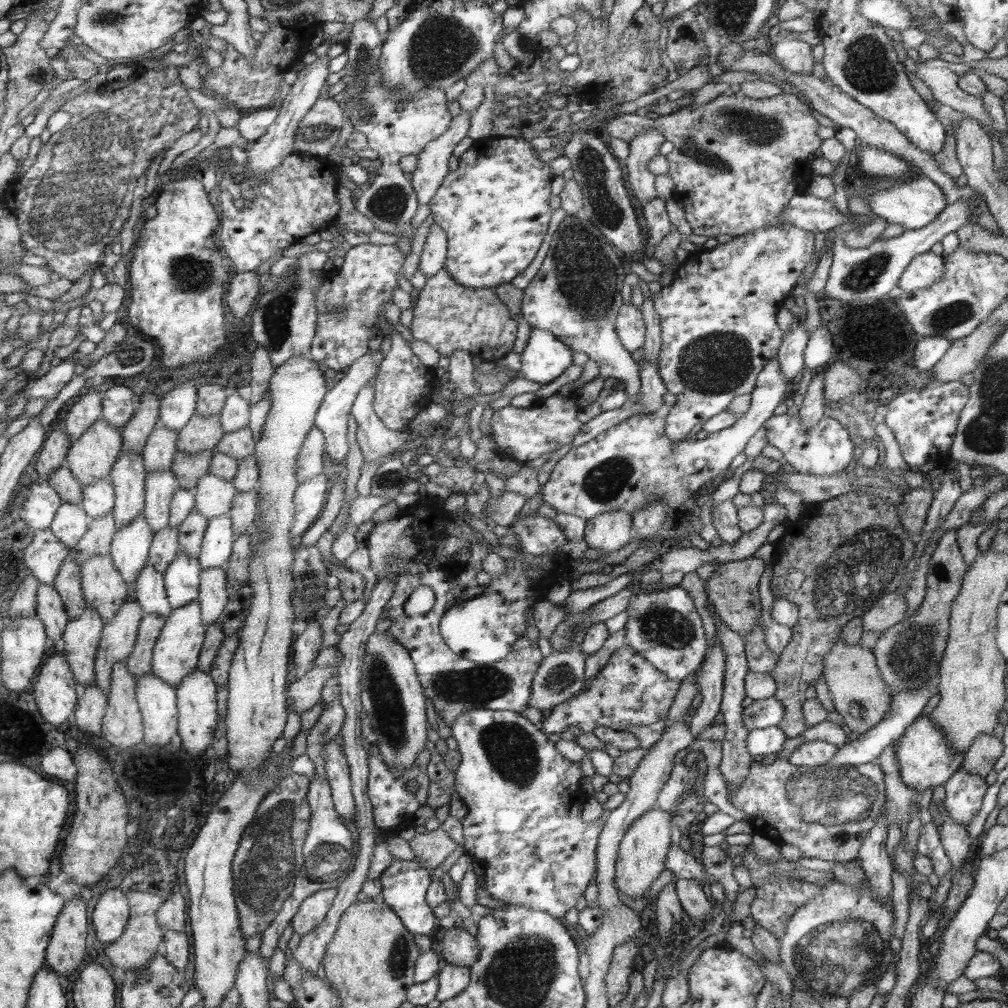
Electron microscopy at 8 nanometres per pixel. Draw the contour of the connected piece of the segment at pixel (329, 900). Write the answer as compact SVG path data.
M338 887L322 889L305 898L291 922L293 932L302 937L320 926L332 910L334 899L337 898Z

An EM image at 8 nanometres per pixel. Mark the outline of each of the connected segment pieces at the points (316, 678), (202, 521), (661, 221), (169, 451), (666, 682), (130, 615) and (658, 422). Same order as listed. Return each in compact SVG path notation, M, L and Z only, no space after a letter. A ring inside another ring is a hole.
M338 665L314 667L310 672L300 676L294 684L290 684L286 700L290 711L302 714L318 704L325 683L338 672L337 668Z
M194 508L179 526L179 552L199 558L209 521Z
M654 199L643 207L642 214L648 225L645 248L656 248L663 238L672 231L672 224L666 211L666 202L661 199Z
M158 423L141 450L147 472L171 470L174 457L178 451L178 434L178 431L170 431Z
M625 646L624 650L616 652L612 655L609 662L590 680L586 680L583 684L583 693L579 693L571 700L566 700L562 704L558 704L552 713L545 721L539 723L541 728L546 734L556 734L568 730L579 732L593 732L596 727L607 726L608 728L624 731L633 726L646 726L649 724L657 723L659 720L666 719L669 714L668 710L673 707L672 702L674 696L680 690L681 684L676 680L670 680L665 673L654 668L652 664L640 653Z
M127 598L125 603L117 610L117 616L114 616L110 623L103 624L95 659L95 684L102 690L102 693L108 694L110 691L110 678L114 665L122 661L126 662L126 659L132 653L136 645L137 631L142 618L144 618L144 612L141 606L136 600L129 600Z
M777 358L769 360L765 370L757 376L757 384L751 392L751 405L747 413L739 416L730 428L712 432L712 434L708 434L707 439L704 438L702 442L694 440L692 444L690 444L690 436L686 436L686 440L679 440L675 445L670 441L670 438L666 436L664 413L635 414L628 420L608 428L596 439L572 447L566 455L562 456L550 473L549 480L542 486L543 500L555 508L557 514L573 514L586 521L594 516L617 510L625 510L633 517L639 510L643 510L658 498L666 506L668 513L676 512L678 506L684 504L686 498L694 496L696 492L700 493L704 486L712 484L714 478L724 474L728 470L730 462L740 452L744 452L748 441L758 433L758 430L763 428L763 424L773 416L777 406L783 402L787 392L786 385L787 381L784 373L781 372Z

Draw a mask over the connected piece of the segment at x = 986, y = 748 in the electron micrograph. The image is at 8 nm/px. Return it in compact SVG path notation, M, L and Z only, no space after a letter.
M994 733L978 735L966 751L962 769L985 779L1003 755L1003 748L1002 741Z

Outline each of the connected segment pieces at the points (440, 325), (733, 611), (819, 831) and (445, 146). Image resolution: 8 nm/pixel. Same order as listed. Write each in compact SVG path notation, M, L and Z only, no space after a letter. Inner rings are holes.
M445 268L427 279L426 285L419 291L419 296L414 293L413 319L410 326L414 340L422 340L422 342L430 344L442 356L450 357L455 350L466 350L472 356L480 356L484 361L496 362L513 350L517 321L494 291L460 285L450 277L450 273Z
M751 555L742 560L720 563L717 570L705 582L709 602L714 605L715 612L725 622L728 629L740 634L743 638L761 621L762 605L758 594L758 584L760 584L760 576L764 572L764 567L763 559Z
M783 758L774 764L763 766L752 760L750 772L739 786L728 788L729 800L749 816L752 831L763 834L776 843L791 844L803 851L808 858L821 858L845 862L859 856L859 850L875 825L881 808L885 805L885 775L875 762L861 765L824 764L816 768L793 766Z
M462 110L461 115L454 117L452 126L443 136L426 145L418 154L418 164L412 174L412 187L420 205L428 205L434 194L440 189L442 182L449 174L450 160L453 150L467 140L470 117L473 111Z

